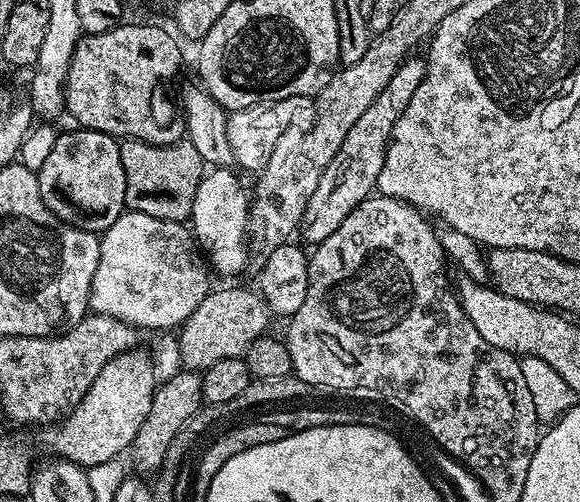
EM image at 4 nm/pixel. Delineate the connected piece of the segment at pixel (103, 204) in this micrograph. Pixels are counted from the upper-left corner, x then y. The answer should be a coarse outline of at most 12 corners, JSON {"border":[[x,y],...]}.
{"border":[[79,126],[36,172],[59,220],[103,234],[126,211],[120,140]]}

